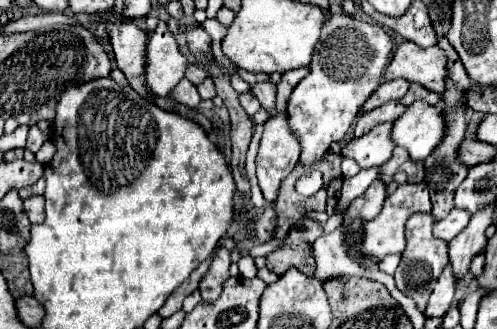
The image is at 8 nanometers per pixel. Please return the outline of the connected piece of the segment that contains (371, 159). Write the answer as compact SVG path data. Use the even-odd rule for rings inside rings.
M384 122L372 128L370 132L366 132L364 136L352 138L342 148L342 156L354 158L362 168L382 166L388 160L388 156L392 156L392 150L394 150L390 130L392 130L392 124Z

